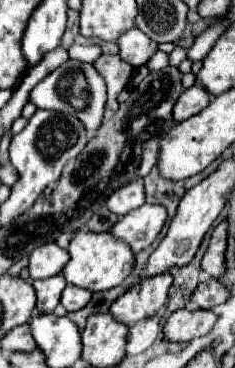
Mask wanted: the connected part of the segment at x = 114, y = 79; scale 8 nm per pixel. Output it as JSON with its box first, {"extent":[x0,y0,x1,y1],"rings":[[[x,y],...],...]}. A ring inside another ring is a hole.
{"extent":[94,55,132,111],"rings":[[[100,55],[94,63],[98,73],[104,77],[108,85],[108,109],[116,111],[118,109],[118,95],[120,91],[128,85],[132,67],[126,65],[118,55]]]}

